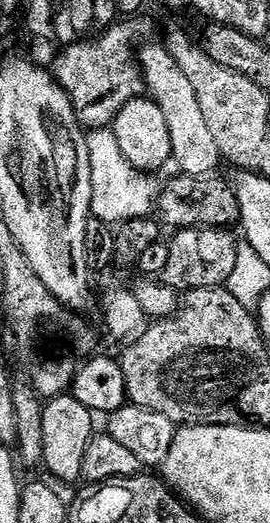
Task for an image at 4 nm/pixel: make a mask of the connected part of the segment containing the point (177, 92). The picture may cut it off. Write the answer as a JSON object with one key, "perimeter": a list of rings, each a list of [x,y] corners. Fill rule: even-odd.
{"perimeter":[[[162,43],[156,44],[156,49],[147,49],[138,54],[137,64],[143,75],[143,84],[150,100],[161,107],[165,114],[165,124],[169,127],[169,143],[174,164],[179,164],[178,172],[188,177],[205,177],[216,172],[221,165],[217,151],[217,143],[213,143],[213,134],[205,124],[205,115],[197,103],[197,91],[185,79],[185,71],[177,67],[173,55]]]}

